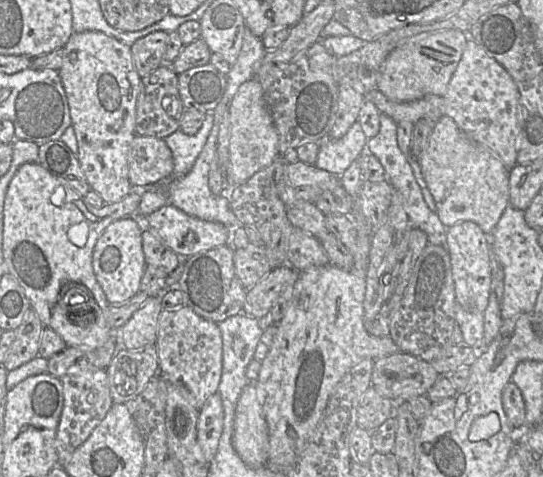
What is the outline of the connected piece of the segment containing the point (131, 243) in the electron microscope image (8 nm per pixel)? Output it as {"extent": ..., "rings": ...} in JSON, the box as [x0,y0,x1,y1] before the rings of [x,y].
{"extent":[92,217,147,305],"rings":[[[124,217],[112,222],[97,240],[92,260],[93,270],[110,305],[123,304],[140,292],[147,266],[142,249],[142,232],[145,228],[139,217]]]}

